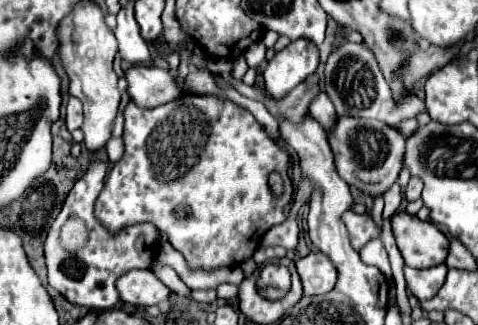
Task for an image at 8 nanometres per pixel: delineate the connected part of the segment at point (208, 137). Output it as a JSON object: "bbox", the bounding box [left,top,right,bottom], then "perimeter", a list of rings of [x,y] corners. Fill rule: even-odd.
{"bbox":[96,95,292,269],"perimeter":[[[186,95],[186,97],[180,97],[176,101],[170,101],[170,103],[164,103],[164,105],[158,105],[154,109],[140,109],[138,105],[132,105],[128,103],[126,109],[124,109],[124,155],[118,163],[114,163],[114,167],[110,169],[108,173],[108,179],[106,179],[106,185],[96,201],[96,217],[98,221],[110,231],[110,233],[118,233],[120,229],[128,227],[128,225],[138,225],[138,223],[152,223],[156,225],[162,233],[168,235],[168,241],[170,245],[180,251],[184,255],[184,259],[188,261],[190,267],[202,267],[202,269],[214,269],[214,267],[224,267],[224,265],[240,265],[244,259],[252,257],[252,253],[258,249],[260,245],[260,239],[262,235],[272,227],[272,225],[278,225],[286,219],[288,215],[288,205],[292,201],[292,183],[288,179],[288,153],[284,147],[280,147],[278,143],[274,143],[262,129],[262,125],[252,117],[252,113],[228,99],[220,99],[220,97],[214,97],[214,95]],[[270,173],[280,173],[282,181],[284,181],[284,191],[282,195],[274,195],[272,189],[270,189],[270,183],[268,183],[268,175]]]}

